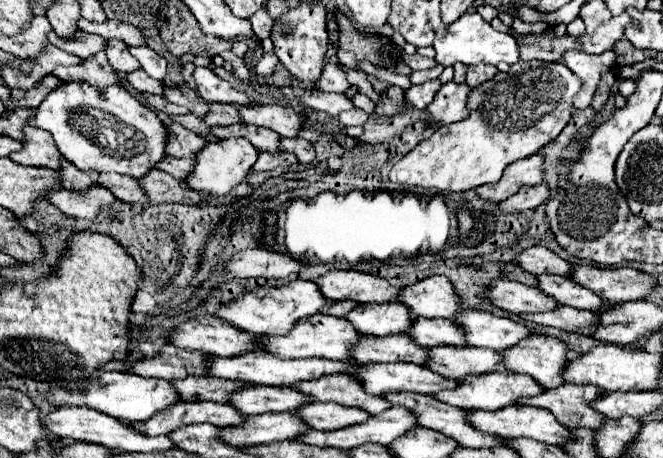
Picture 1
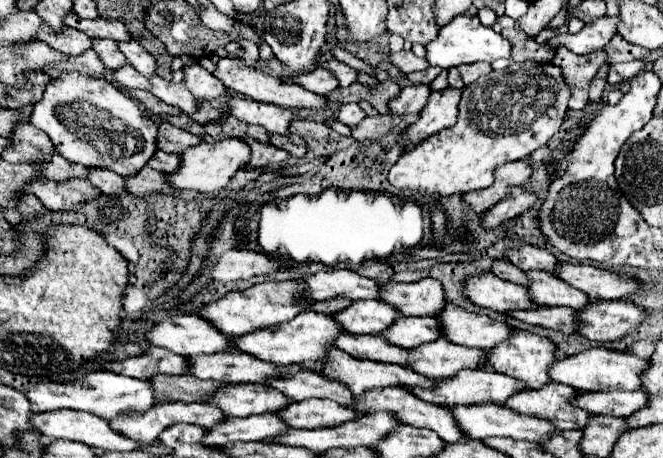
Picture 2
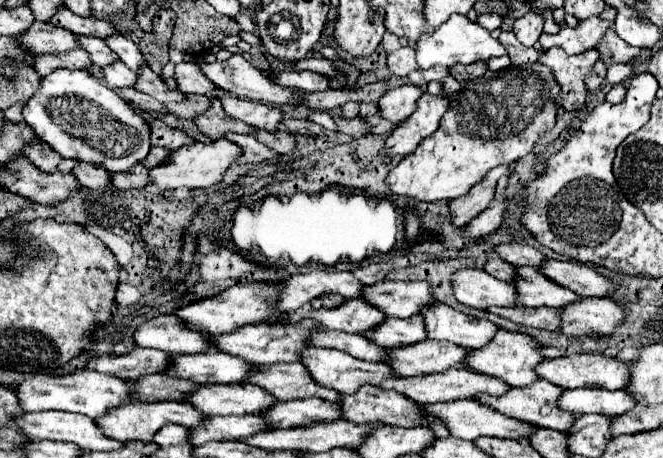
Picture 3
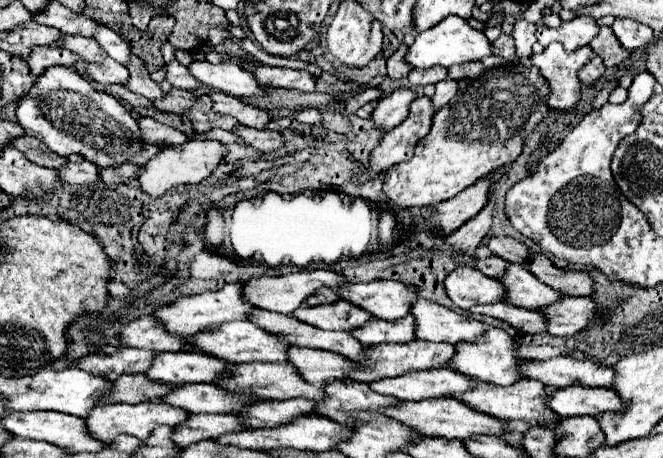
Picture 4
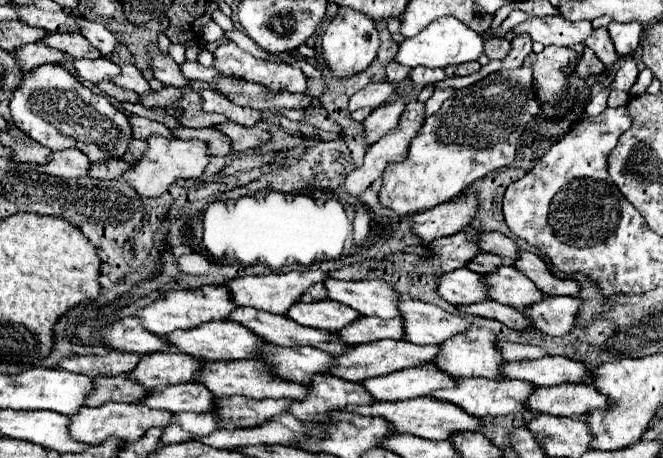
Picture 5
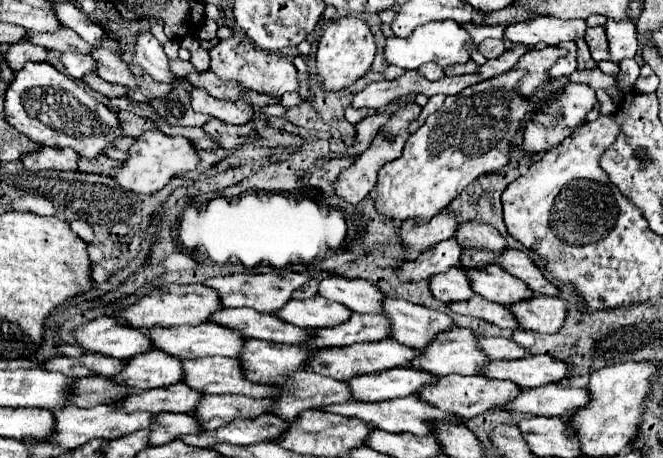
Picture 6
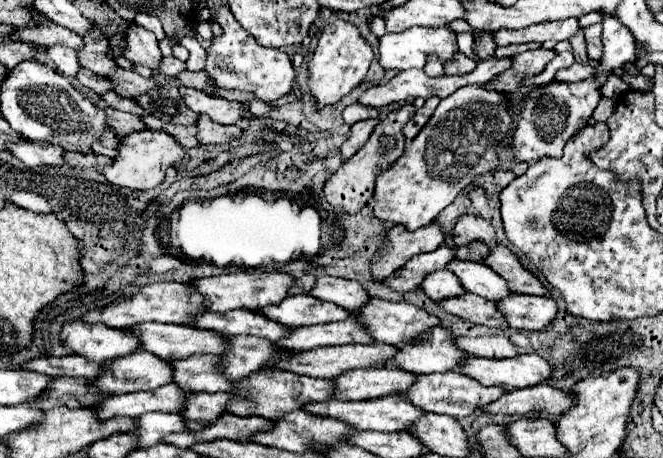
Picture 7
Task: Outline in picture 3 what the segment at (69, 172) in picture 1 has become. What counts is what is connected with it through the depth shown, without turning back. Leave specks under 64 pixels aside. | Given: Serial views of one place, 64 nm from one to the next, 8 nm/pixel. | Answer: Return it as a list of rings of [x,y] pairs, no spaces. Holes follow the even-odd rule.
[[[34,140],[30,144],[24,146],[24,156],[28,156],[28,160],[32,160],[32,164],[36,164],[36,168],[44,170],[44,172],[72,172],[72,168],[76,166],[74,160],[66,160],[56,156],[56,152],[52,152],[52,148],[48,148],[48,144]]]

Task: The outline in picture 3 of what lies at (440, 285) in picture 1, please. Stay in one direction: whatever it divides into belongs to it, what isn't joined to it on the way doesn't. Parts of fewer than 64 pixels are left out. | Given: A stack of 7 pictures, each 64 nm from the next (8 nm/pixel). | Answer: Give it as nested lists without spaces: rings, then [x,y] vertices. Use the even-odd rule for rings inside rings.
[[[376,282],[364,286],[360,298],[378,308],[386,318],[408,318],[420,314],[420,308],[432,300],[430,288],[424,282]]]

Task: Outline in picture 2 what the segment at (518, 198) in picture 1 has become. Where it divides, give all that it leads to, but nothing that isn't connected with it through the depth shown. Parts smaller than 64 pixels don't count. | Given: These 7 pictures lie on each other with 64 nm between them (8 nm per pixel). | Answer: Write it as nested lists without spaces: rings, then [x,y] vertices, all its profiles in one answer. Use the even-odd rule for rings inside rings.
[[[512,188],[510,194],[500,200],[498,204],[494,204],[484,216],[480,226],[482,228],[496,228],[516,216],[520,216],[522,212],[526,212],[528,208],[532,208],[536,202],[536,196],[532,192],[526,192],[522,188]]]

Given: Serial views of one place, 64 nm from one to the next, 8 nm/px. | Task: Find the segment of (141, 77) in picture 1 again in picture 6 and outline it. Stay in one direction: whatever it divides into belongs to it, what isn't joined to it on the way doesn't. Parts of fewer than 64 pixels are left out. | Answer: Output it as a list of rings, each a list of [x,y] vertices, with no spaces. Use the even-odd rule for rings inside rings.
[[[64,52],[60,56],[60,62],[66,68],[66,74],[72,76],[74,80],[80,80],[86,72],[96,70],[96,62],[88,54],[76,54],[76,52]]]

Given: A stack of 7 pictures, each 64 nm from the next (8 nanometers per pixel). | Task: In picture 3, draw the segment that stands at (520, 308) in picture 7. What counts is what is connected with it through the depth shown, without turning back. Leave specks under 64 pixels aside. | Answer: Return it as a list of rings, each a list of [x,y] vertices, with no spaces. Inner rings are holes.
[[[578,298],[576,302],[560,308],[560,332],[566,336],[602,336],[610,334],[624,312],[608,298]]]

